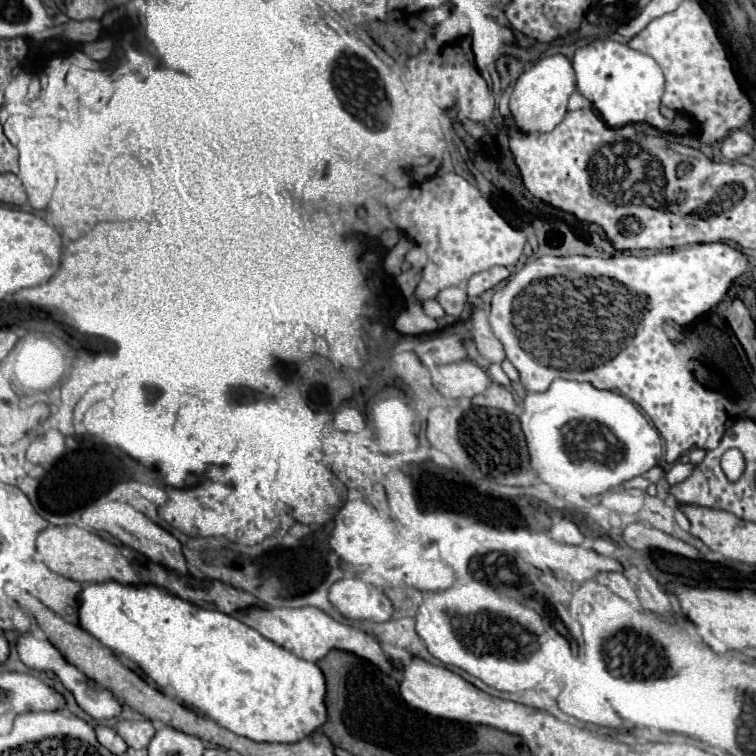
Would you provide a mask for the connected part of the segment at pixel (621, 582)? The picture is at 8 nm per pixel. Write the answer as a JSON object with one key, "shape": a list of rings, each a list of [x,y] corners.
{"shape":[[[598,572],[596,580],[604,586],[608,586],[612,592],[616,592],[626,602],[630,602],[630,604],[638,602],[638,596],[636,596],[634,588],[630,586],[630,582],[624,578],[622,572]]]}

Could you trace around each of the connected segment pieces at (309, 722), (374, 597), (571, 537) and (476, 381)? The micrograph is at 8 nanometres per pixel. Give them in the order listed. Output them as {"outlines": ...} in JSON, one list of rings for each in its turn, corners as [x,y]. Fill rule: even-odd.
{"outlines":[[[[114,580],[84,584],[76,600],[78,624],[90,636],[100,640],[114,654],[130,658],[158,686],[172,688],[186,704],[238,736],[256,742],[296,742],[306,734],[312,734],[326,720],[326,684],[320,668],[270,642],[230,614],[196,606],[154,584],[120,584]]],[[[360,578],[340,580],[330,588],[330,602],[350,620],[386,622],[392,618],[392,600],[382,588],[362,582]]],[[[556,518],[556,522],[550,528],[550,534],[562,542],[568,544],[582,544],[584,542],[584,534],[580,532],[580,528],[570,520],[570,518]]],[[[470,360],[436,366],[432,380],[446,398],[474,398],[490,386],[488,374]]]]}

